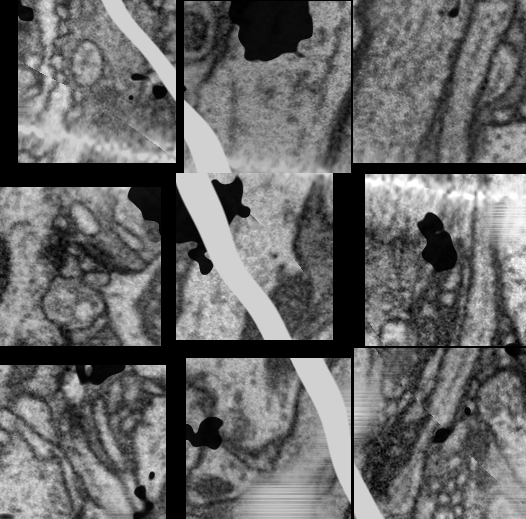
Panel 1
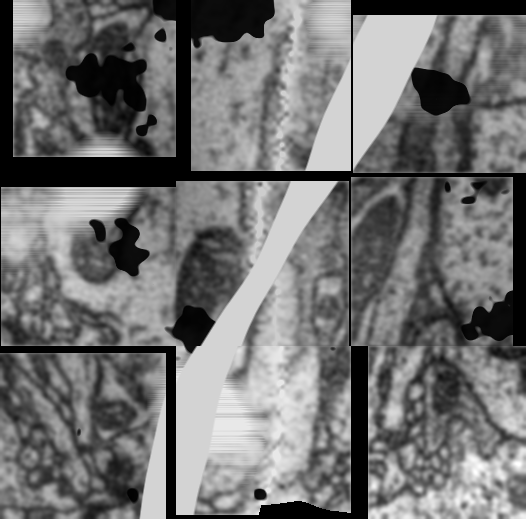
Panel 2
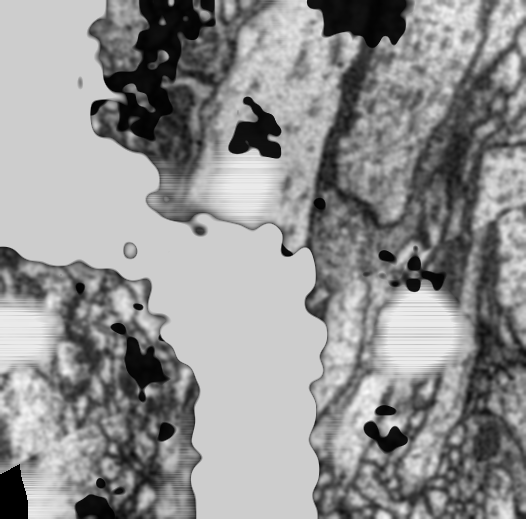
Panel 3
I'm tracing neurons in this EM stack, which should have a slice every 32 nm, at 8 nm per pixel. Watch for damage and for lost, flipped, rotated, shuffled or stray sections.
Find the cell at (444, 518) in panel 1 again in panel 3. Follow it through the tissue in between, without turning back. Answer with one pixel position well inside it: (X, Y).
(437, 499)

